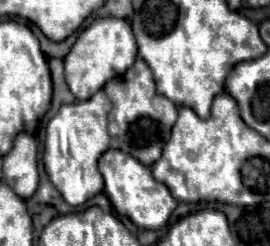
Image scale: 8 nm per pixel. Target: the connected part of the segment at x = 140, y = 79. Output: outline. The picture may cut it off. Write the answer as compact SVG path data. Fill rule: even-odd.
M138 58L126 74L116 76L112 82L108 82L108 86L104 86L104 92L108 94L114 106L114 120L118 124L120 150L134 156L142 164L152 166L160 158L164 144L170 140L170 132L178 116L176 106L168 98L156 94L152 70L142 58Z

